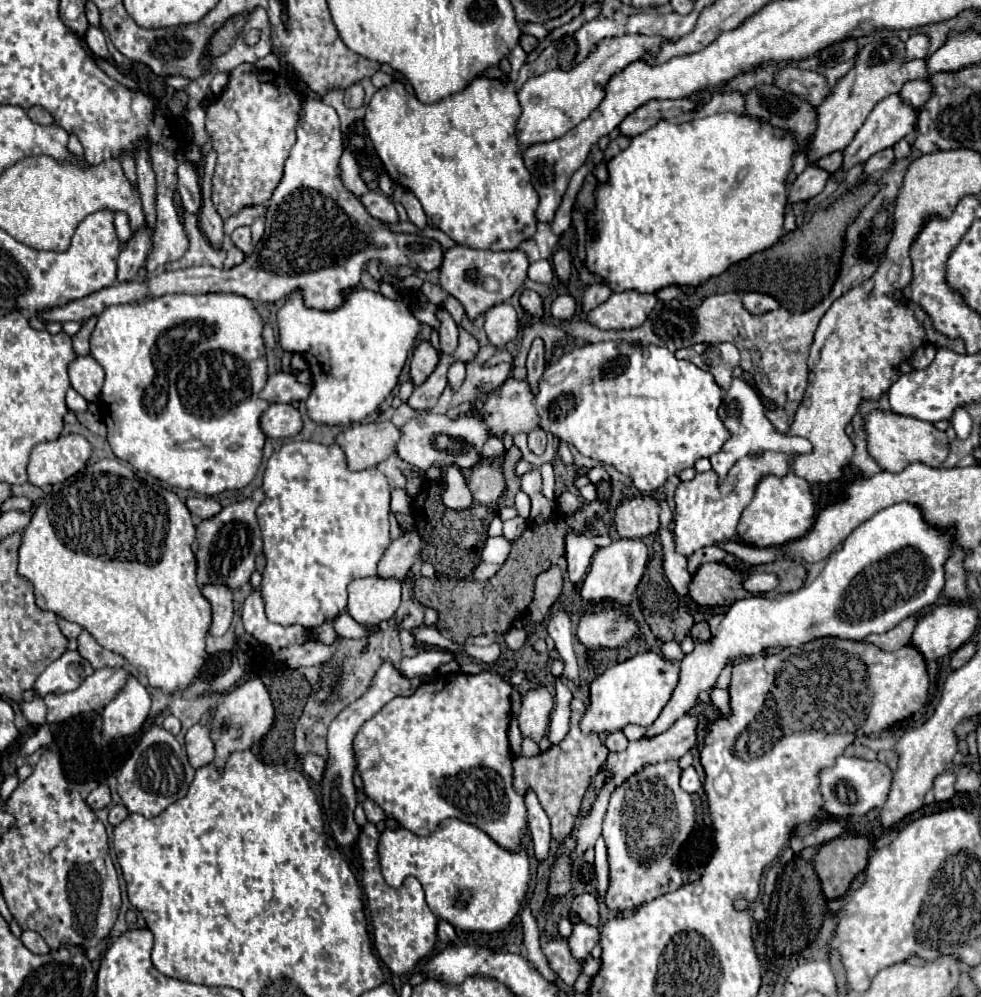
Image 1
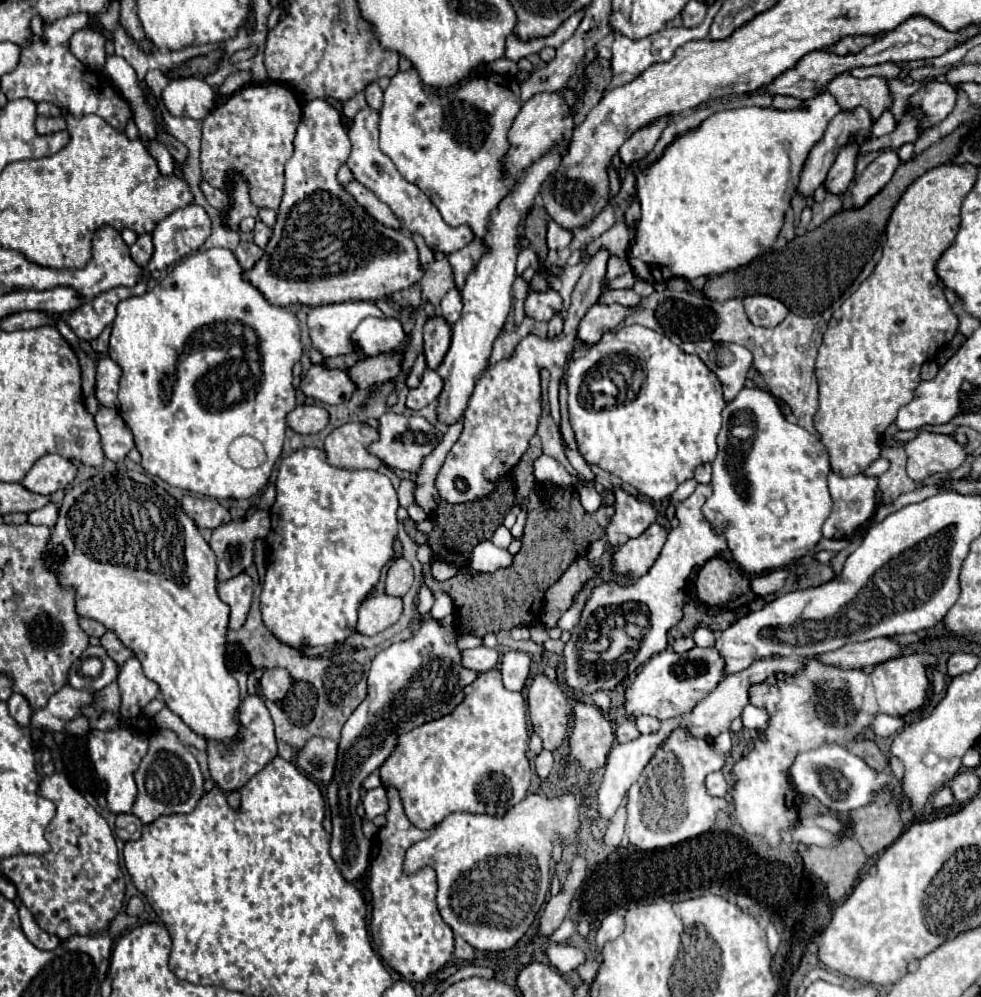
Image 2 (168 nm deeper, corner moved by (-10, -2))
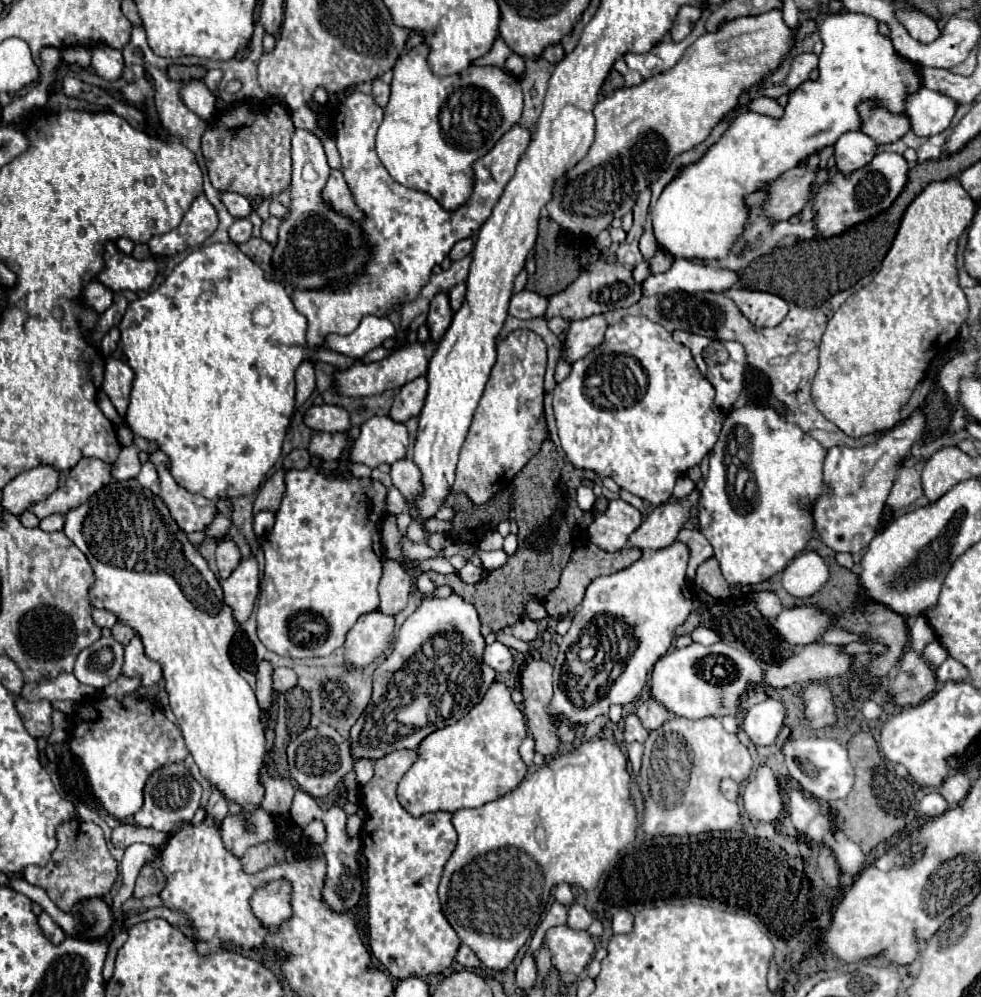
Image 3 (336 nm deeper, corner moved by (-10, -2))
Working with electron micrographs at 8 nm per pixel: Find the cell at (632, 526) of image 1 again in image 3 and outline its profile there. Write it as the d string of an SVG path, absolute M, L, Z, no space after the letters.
M621 498L611 500L609 508L589 526L589 540L605 552L617 552L639 528L641 520L641 512L635 506L623 502Z

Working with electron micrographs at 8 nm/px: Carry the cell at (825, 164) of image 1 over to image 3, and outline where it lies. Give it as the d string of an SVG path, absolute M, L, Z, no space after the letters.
M923 86L917 92L909 94L905 104L905 114L911 122L913 132L925 138L941 134L949 126L955 110L957 104L951 98Z

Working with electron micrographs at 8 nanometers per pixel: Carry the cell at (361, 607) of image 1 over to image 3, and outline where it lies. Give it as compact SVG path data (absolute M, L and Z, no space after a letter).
M373 610L363 614L347 634L345 658L353 668L365 668L387 648L387 640L393 634L395 618Z

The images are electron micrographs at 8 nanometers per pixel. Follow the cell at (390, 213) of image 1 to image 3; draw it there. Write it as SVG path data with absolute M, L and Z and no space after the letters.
M331 170L331 176L327 180L327 186L323 190L323 198L327 198L327 202L331 202L331 206L335 206L335 210L339 210L339 214L347 214L349 218L355 220L363 220L363 210L357 206L341 170Z

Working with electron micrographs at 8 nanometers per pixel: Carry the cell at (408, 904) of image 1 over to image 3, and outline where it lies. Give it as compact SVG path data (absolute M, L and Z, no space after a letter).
M397 750L375 760L375 776L361 788L369 820L363 824L363 856L367 858L369 946L373 956L393 978L441 974L451 966L461 940L441 912L437 884L455 848L455 828L449 812L413 818L397 802L395 790L403 774L417 760L415 750Z

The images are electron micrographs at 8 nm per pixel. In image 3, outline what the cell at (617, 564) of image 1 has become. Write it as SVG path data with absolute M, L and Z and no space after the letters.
M693 490L685 500L657 506L645 518L645 522L629 536L629 544L633 548L639 548L641 552L653 552L671 546L677 538L679 528L689 518L689 510L697 502L697 498L699 492Z

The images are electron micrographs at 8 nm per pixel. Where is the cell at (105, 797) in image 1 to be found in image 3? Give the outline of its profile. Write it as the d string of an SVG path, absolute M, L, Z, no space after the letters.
M119 676L105 686L107 698L91 700L87 706L79 704L79 718L71 736L71 750L81 758L95 796L119 820L131 818L143 806L143 786L153 770L187 756L179 728L153 702L131 698L135 688L139 688L137 678Z

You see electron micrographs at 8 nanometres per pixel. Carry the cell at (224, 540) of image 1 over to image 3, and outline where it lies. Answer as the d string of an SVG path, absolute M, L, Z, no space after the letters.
M223 536L217 540L217 552L215 552L217 568L219 568L219 578L227 578L241 562L241 552L239 546L229 538Z

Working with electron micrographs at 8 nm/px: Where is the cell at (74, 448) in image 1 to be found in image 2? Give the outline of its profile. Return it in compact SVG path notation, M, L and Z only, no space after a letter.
M45 454L27 472L27 476L21 480L21 486L25 486L29 492L49 496L55 490L61 490L71 484L75 472L77 470L71 460L65 460L59 454Z

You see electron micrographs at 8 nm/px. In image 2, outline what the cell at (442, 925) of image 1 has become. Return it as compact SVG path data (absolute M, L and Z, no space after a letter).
M455 936L455 956L457 956L459 960L473 960L475 950L473 950L463 938Z

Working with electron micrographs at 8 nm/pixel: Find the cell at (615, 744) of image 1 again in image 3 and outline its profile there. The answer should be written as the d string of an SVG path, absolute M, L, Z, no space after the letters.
M629 714L625 718L625 730L623 730L623 738L625 738L625 744L631 744L631 742L645 742L645 738L649 736L649 732L641 726L639 718L635 714Z

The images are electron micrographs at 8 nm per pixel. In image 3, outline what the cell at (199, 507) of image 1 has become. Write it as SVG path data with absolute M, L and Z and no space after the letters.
M159 450L151 452L149 460L155 464L155 468L159 472L161 498L167 502L167 508L171 510L171 516L177 520L179 528L185 530L187 534L197 532L197 530L207 530L207 526L217 516L215 502L181 488L169 474L167 456L163 452L159 452Z

